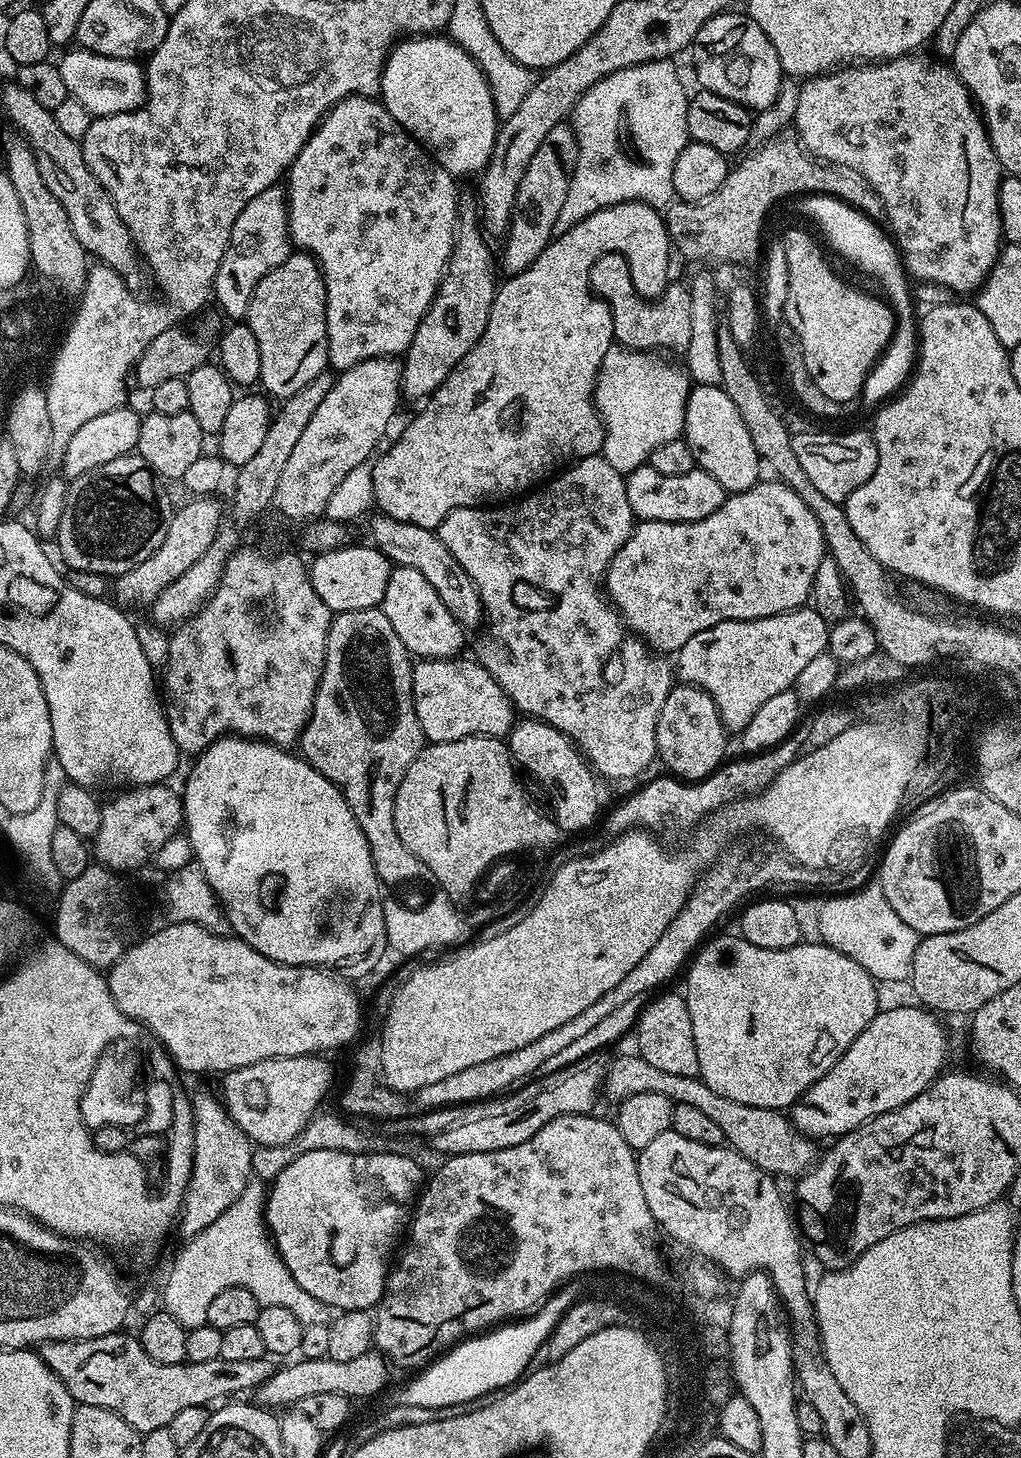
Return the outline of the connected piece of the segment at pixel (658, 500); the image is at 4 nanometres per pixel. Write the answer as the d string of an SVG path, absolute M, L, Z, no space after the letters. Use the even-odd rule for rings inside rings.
M641 466L627 473L624 485L630 510L637 521L694 522L714 514L726 499L724 487L710 474L699 470L690 474L658 474L658 470Z

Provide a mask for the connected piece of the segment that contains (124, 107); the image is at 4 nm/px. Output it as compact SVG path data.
M72 46L65 52L68 53L58 60L62 82L66 82L69 97L81 104L87 112L91 112L93 117L133 112L143 104L148 91L143 63L126 58L110 58L83 46Z

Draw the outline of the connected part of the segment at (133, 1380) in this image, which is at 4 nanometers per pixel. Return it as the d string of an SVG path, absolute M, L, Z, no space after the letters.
M127 1331L111 1332L93 1340L54 1340L51 1344L39 1345L38 1355L44 1359L44 1364L66 1386L77 1404L102 1406L106 1410L114 1410L124 1421L137 1432L143 1434L159 1428L166 1428L174 1418L174 1414L186 1410L186 1406L212 1406L225 1398L232 1398L235 1392L251 1393L266 1378L270 1378L278 1367L275 1359L267 1355L262 1358L243 1362L215 1360L214 1362L198 1362L197 1364L159 1364L142 1350L139 1339L135 1335L127 1336Z

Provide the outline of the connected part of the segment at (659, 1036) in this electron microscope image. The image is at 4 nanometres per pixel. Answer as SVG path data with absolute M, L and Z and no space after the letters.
M668 992L665 996L660 996L657 1000L652 1000L644 1008L644 1013L639 1013L634 1029L634 1037L638 1047L638 1055L650 1066L655 1066L658 1070L666 1074L682 1074L683 1076L699 1076L698 1050L694 1050L694 1026L690 1022L690 1010L687 999L683 995L675 996Z

